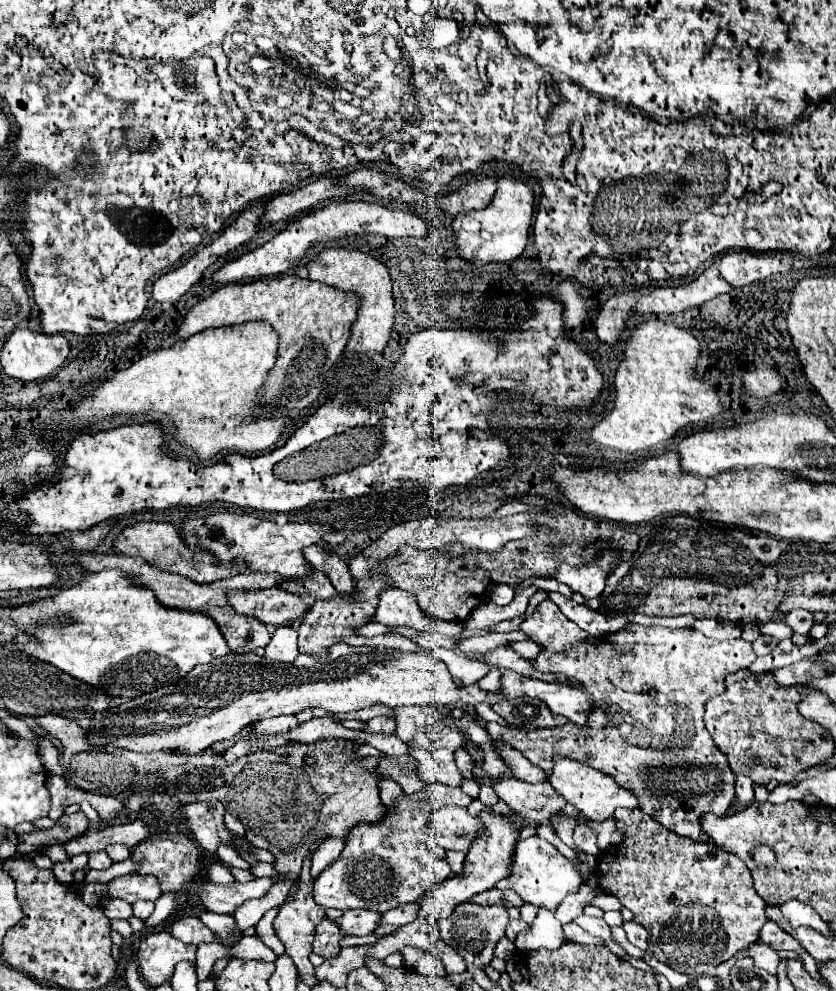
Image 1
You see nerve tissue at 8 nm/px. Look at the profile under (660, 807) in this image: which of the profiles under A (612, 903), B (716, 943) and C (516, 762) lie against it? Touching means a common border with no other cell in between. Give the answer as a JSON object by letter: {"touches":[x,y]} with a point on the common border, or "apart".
{"A":"apart","B":{"touches":[671,829]},"C":{"touches":[528,760]}}

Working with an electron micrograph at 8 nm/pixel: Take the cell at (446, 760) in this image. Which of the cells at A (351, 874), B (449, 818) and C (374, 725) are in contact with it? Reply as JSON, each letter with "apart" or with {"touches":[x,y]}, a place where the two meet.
{"A":{"touches":[444,783]},"B":"apart","C":{"touches":[395,726]}}

